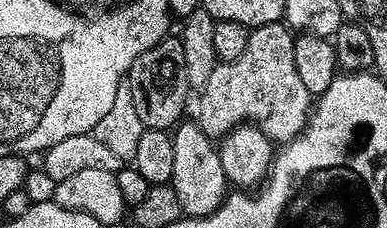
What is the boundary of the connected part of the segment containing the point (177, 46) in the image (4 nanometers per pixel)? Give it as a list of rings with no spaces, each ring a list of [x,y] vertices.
[[[168,37],[153,45],[153,49],[145,49],[127,70],[125,86],[131,92],[133,109],[137,109],[137,117],[141,117],[144,128],[170,132],[184,118],[183,110],[189,96],[182,38]]]

